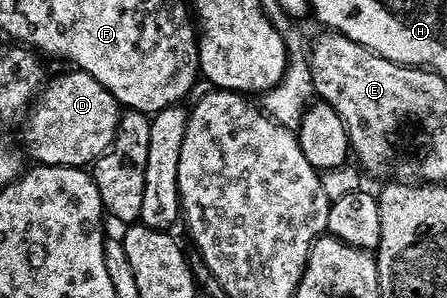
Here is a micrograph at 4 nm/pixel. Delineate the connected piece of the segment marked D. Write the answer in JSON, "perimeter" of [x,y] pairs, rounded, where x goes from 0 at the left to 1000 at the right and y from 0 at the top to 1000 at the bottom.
{"perimeter":[[[150,235],[134,255],[123,255],[94,285],[92,305],[81,319],[49,419],[51,483],[60,493],[58,520],[72,523],[81,554],[134,550],[157,564],[186,564],[210,554],[213,540],[237,510],[239,493],[253,477],[262,409],[271,386],[271,352],[264,336],[217,275],[197,242]]]}

